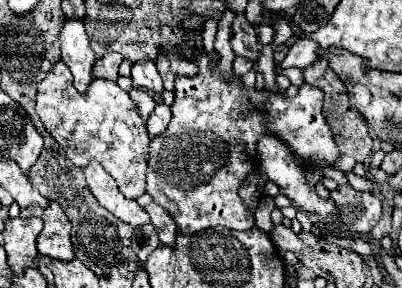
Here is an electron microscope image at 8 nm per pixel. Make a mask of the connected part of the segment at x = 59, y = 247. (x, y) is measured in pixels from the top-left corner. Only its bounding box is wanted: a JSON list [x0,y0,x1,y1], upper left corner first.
[37,202,75,262]

